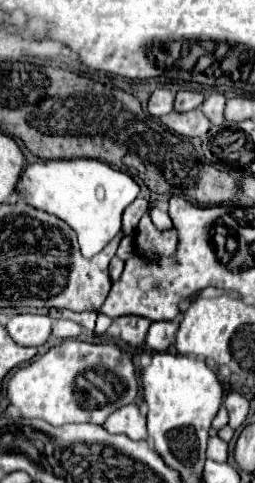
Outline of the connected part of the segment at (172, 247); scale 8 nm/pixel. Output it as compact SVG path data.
M144 215L136 229L134 245L140 249L140 255L148 257L150 261L156 261L160 257L174 257L174 253L178 249L178 233L174 227L160 231L150 221L150 217Z

